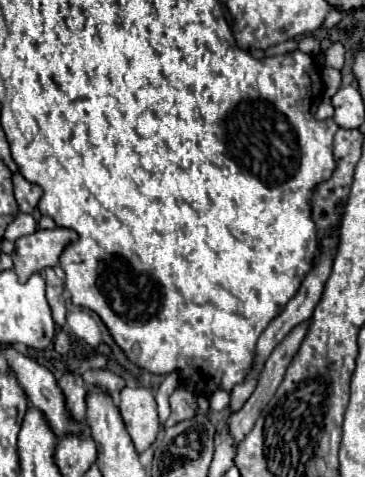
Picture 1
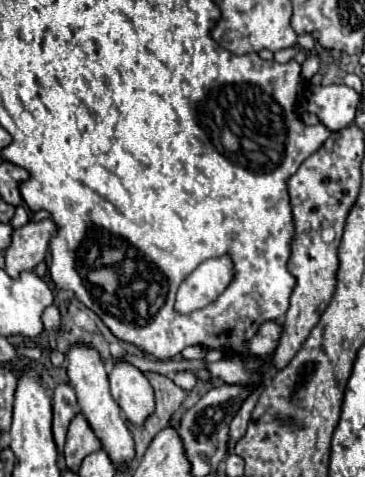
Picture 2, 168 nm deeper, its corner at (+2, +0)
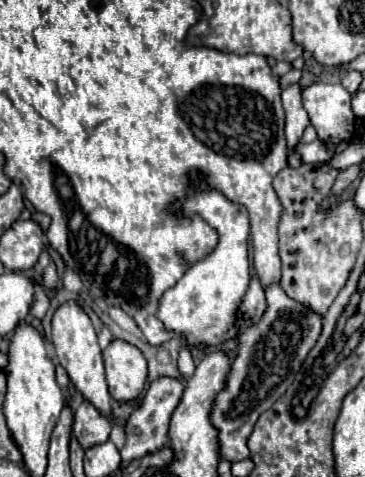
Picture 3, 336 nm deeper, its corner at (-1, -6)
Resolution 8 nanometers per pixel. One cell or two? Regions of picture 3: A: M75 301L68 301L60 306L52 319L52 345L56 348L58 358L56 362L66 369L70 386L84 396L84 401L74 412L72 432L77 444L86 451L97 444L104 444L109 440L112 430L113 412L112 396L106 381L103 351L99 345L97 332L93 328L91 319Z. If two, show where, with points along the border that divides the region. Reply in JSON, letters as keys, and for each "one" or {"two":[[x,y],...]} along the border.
{"A":{"two":[[84,399],[89,401],[112,422]]}}

